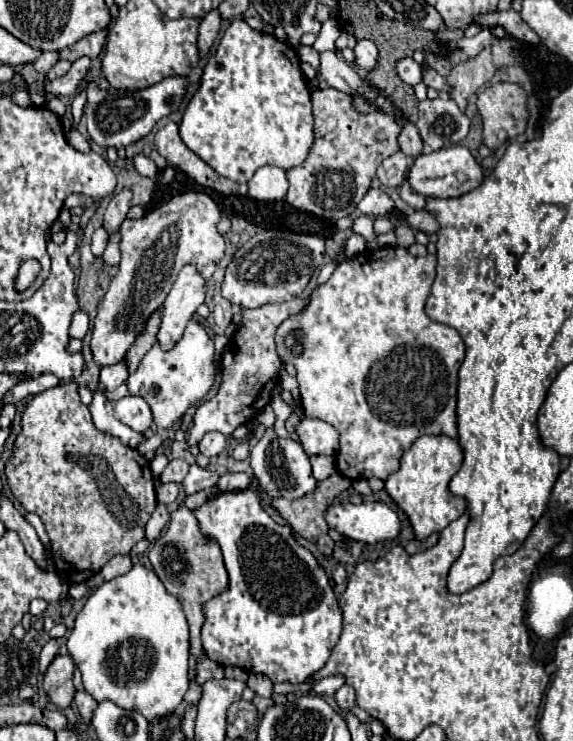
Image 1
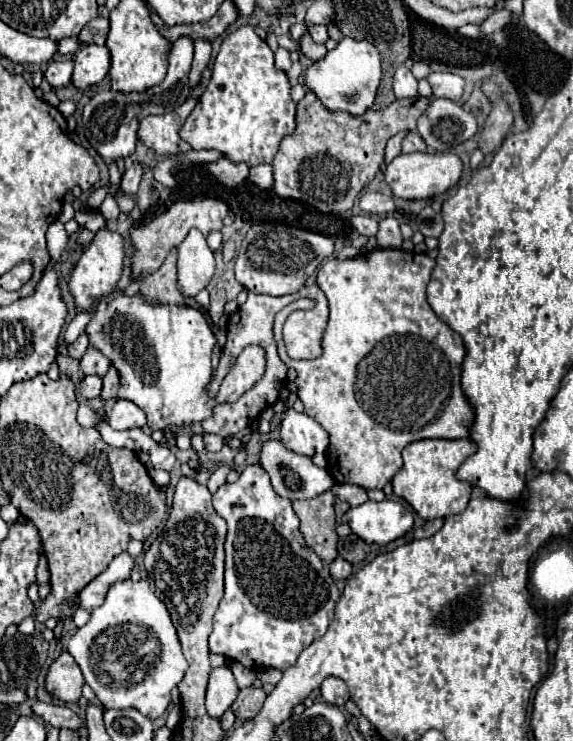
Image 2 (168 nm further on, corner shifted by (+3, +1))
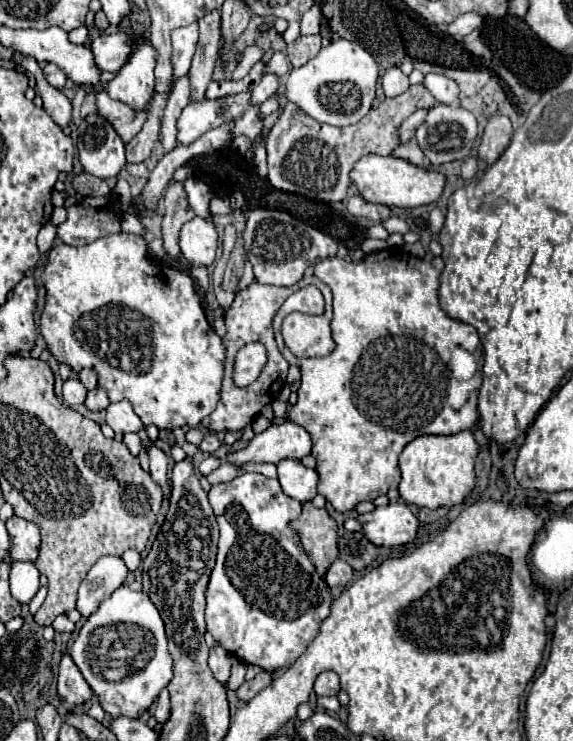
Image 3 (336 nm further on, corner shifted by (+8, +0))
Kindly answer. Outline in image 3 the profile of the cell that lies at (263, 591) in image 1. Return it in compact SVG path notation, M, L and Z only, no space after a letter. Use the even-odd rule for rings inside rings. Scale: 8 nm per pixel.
M255 472L241 474L227 484L211 486L209 502L219 524L219 550L205 594L207 630L239 660L265 670L285 670L307 650L321 622L329 616L333 602L329 586L305 554L299 534L289 528L289 522L301 514L303 506L299 500L283 494L277 480Z

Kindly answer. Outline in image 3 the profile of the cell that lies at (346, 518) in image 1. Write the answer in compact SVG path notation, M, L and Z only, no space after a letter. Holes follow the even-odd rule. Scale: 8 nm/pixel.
M399 502L375 508L369 514L357 516L357 520L363 524L365 536L373 544L385 548L395 548L413 542L421 528L421 522L411 512L411 508Z

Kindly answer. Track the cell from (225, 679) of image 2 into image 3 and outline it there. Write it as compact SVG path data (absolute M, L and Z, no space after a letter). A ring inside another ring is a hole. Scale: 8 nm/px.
M215 642L215 646L211 648L211 656L209 656L209 668L213 670L215 678L219 682L227 682L229 680L229 672L231 672L231 660L233 656L227 654L227 650L223 650L223 646L219 646Z

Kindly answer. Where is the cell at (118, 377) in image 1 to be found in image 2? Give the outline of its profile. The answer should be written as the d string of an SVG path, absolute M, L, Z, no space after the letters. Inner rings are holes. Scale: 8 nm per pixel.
M88 375L80 383L80 393L84 395L84 399L100 397L100 389L102 389L102 377L96 377L96 375Z

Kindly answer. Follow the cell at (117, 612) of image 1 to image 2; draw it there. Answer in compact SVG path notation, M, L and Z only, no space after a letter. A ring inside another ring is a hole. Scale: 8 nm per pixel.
M126 579L126 581L118 581L118 583L110 585L104 603L100 607L92 609L90 621L70 637L68 653L76 659L78 667L82 669L84 681L92 687L92 691L96 693L96 697L102 701L102 705L106 709L132 707L132 709L138 709L140 713L144 713L150 721L164 715L164 711L170 705L172 689L182 681L182 677L188 669L188 663L182 655L176 627L172 625L172 619L170 619L170 613L168 613L164 601L160 601L152 593L150 583L146 579L140 579L140 581Z

